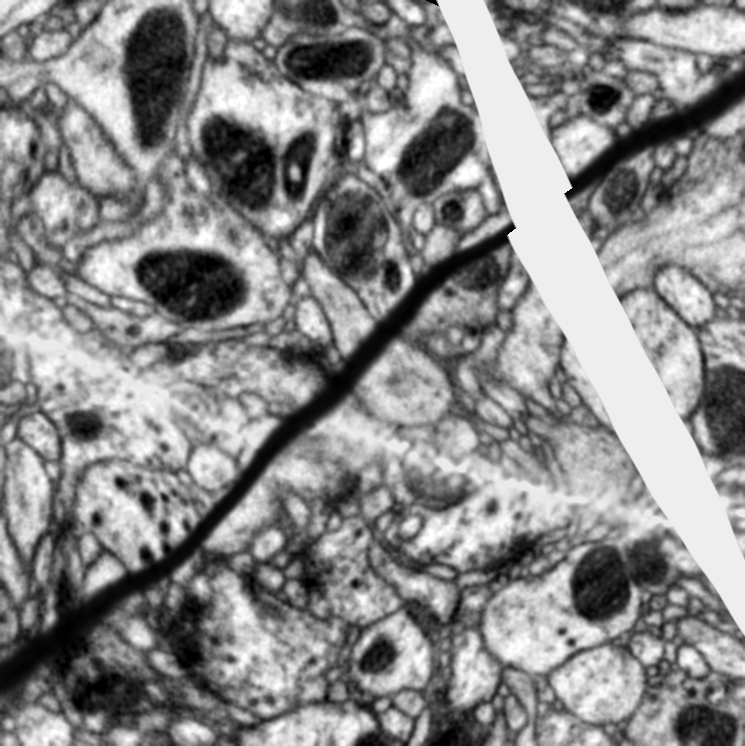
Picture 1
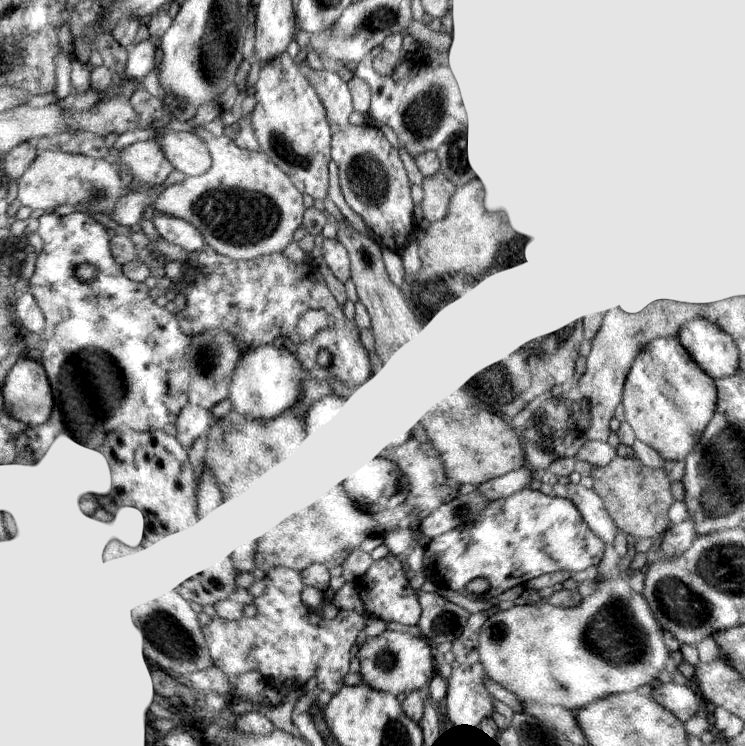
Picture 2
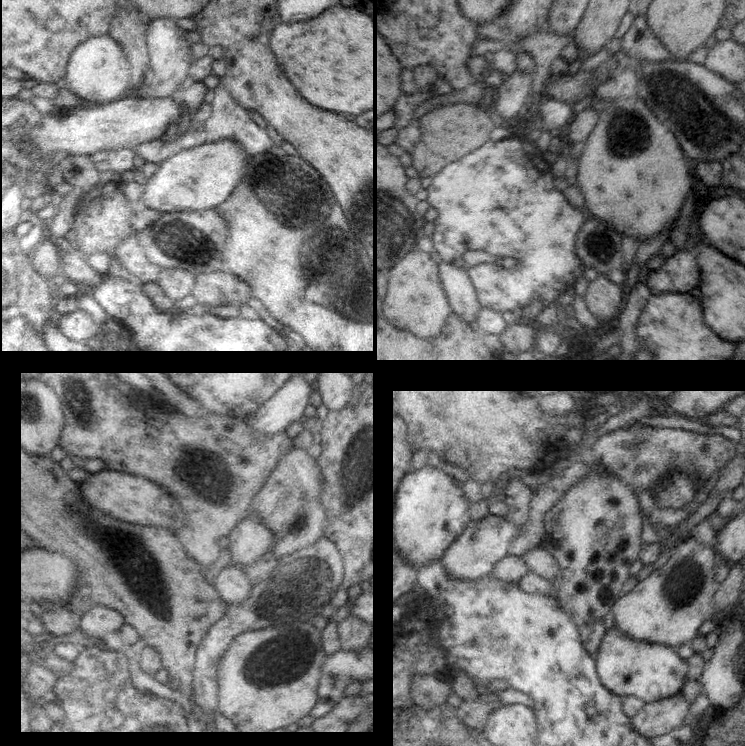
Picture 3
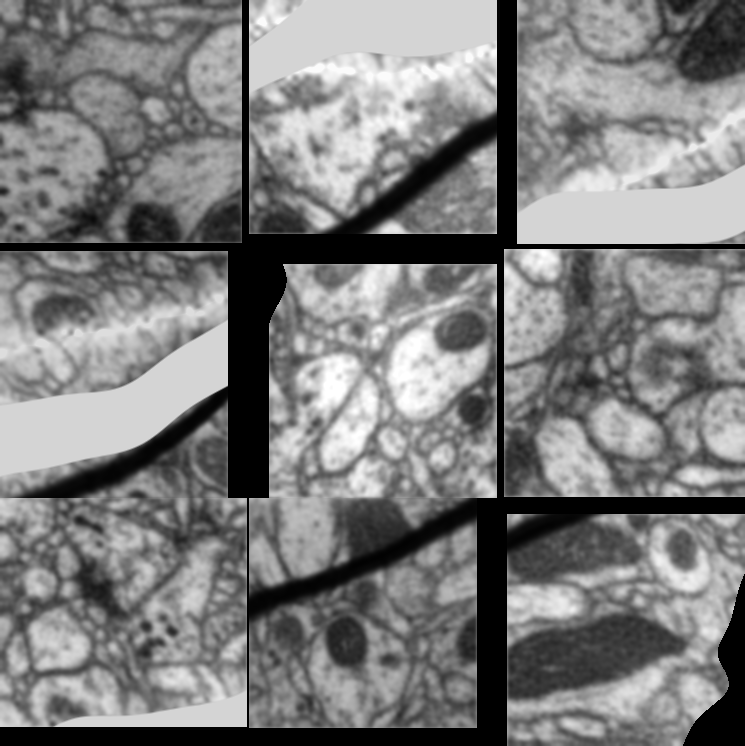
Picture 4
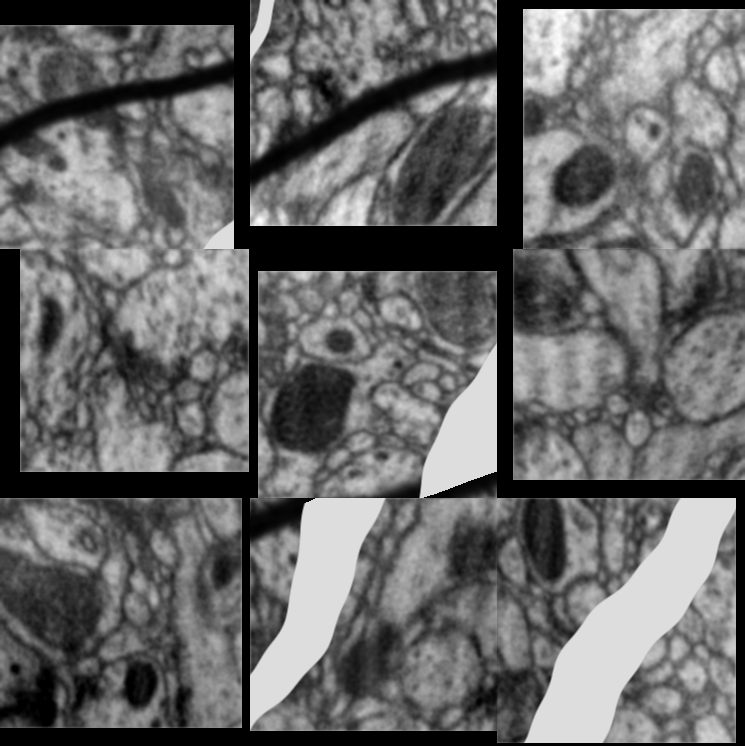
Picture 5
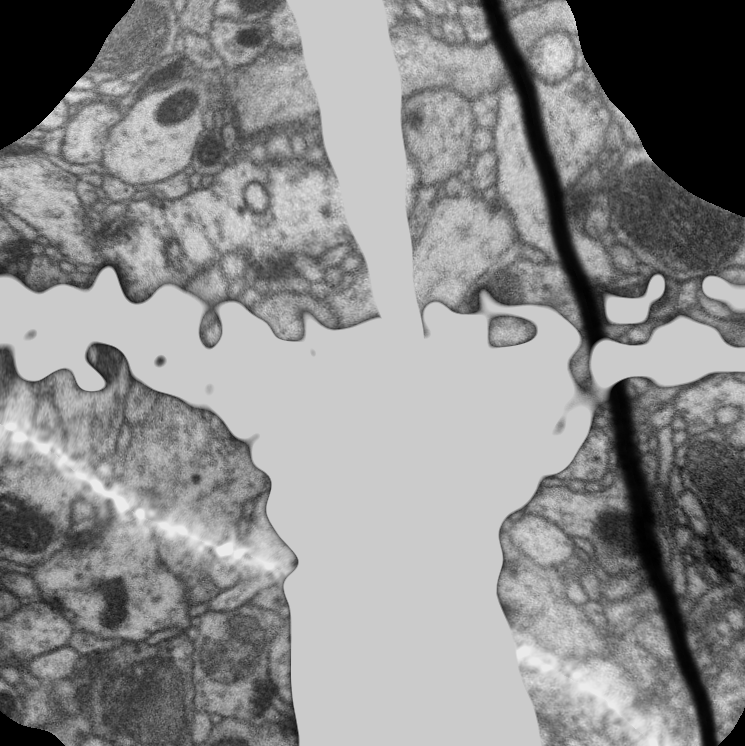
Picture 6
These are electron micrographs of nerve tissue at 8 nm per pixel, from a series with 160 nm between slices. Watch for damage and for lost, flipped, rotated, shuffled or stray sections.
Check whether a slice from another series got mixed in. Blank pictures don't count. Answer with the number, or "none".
none

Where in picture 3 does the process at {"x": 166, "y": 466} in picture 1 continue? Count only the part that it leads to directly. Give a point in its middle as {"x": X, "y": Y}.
{"x": 487, "y": 630}

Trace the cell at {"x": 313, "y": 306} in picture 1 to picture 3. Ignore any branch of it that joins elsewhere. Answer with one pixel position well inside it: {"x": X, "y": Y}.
{"x": 335, "y": 388}

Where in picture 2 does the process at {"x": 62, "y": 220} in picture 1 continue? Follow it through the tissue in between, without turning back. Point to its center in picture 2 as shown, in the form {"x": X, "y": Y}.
{"x": 145, "y": 159}

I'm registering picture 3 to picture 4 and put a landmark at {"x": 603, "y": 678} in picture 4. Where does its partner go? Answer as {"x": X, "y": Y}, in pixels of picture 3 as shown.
{"x": 94, "y": 556}

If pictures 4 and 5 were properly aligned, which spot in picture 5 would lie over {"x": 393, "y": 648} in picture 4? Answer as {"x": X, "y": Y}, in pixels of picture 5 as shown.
{"x": 146, "y": 694}

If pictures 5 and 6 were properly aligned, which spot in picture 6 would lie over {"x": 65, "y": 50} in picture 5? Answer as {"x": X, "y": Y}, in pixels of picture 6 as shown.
{"x": 257, "y": 661}

